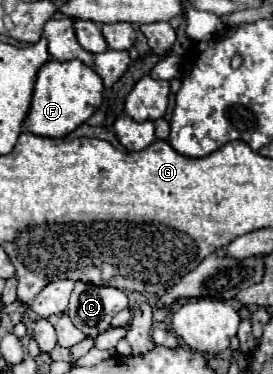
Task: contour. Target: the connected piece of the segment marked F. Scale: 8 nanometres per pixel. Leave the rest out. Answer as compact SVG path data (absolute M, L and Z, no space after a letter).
M50 59L48 63L44 63L36 75L36 83L34 83L34 91L32 91L32 103L30 103L30 111L24 119L24 127L40 137L64 137L68 133L72 133L76 127L80 127L102 103L102 79L94 73L92 67L86 67L82 61L56 61Z

